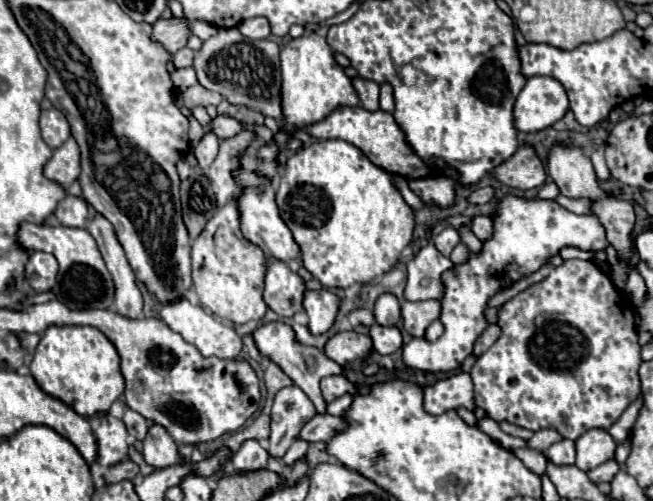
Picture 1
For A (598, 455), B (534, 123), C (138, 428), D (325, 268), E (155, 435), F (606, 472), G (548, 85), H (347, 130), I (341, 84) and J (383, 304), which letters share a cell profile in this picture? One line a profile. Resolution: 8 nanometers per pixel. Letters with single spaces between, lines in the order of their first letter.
A
B G
C
D
E
F
H
I
J

